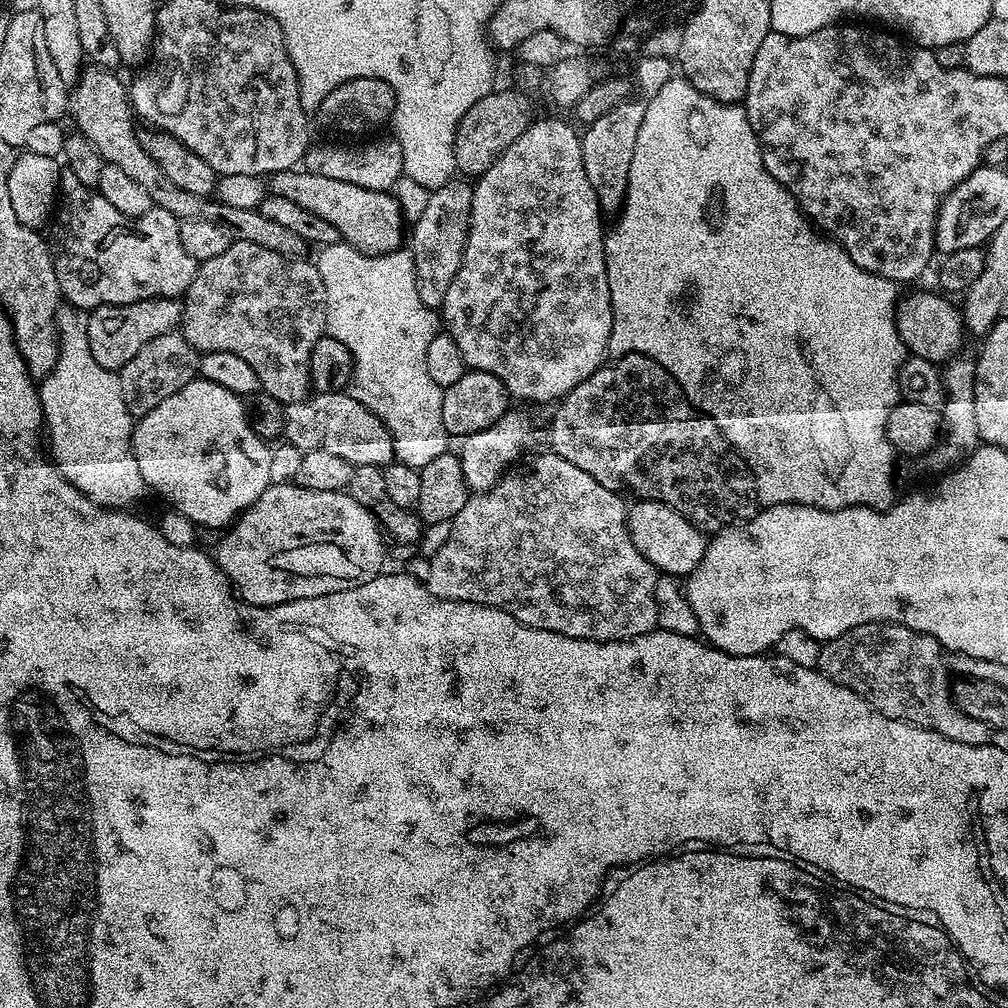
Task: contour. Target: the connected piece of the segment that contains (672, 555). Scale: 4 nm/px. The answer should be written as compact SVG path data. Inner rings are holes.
M637 499L635 503L628 510L628 530L632 534L634 546L638 546L638 554L645 556L657 573L677 578L691 576L708 549L705 533L682 518L678 510L662 502Z

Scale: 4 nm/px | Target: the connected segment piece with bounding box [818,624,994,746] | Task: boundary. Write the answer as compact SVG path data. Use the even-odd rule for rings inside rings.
M863 624L854 626L854 630L846 630L846 634L838 634L838 638L823 641L820 645L818 670L826 678L838 682L838 686L854 690L854 694L858 694L870 707L878 710L886 718L894 718L937 732L942 734L942 738L957 740L966 746L982 746L993 739L993 729L968 717L955 704L952 684L950 679L948 680L950 669L939 642L901 624Z

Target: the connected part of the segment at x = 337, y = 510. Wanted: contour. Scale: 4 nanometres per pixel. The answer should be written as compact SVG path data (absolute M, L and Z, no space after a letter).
M273 482L268 485L268 489L249 508L236 517L234 523L224 534L225 536L221 538L216 552L214 551L216 565L227 576L228 583L232 585L240 599L247 602L247 604L256 604L260 608L272 608L276 604L289 604L295 600L305 600L306 598L314 598L322 594L334 594L342 590L350 590L354 586L362 586L366 582L373 580L375 576L381 575L383 568L380 567L383 566L384 562L386 563L386 540L382 535L380 525L377 524L376 519L354 497L348 495L347 491L306 490L302 486L295 484L295 482L288 482L288 484Z

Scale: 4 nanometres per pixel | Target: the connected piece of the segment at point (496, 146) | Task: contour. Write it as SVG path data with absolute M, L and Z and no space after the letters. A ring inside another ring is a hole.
M493 90L488 95L474 102L456 127L454 138L454 158L456 171L464 178L479 178L490 166L532 125L534 113L533 102L527 95L517 90L499 92ZM472 176L472 177L468 177Z

